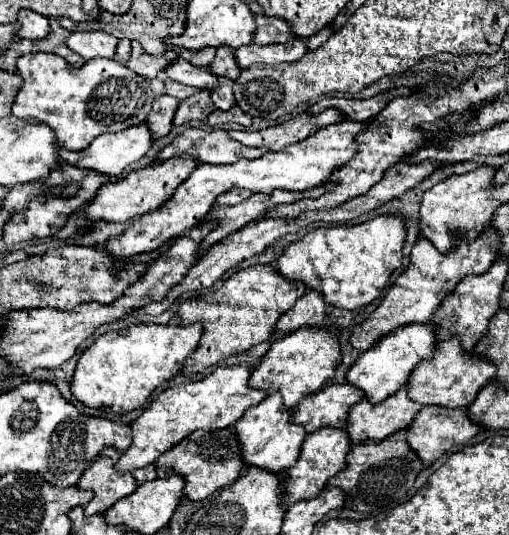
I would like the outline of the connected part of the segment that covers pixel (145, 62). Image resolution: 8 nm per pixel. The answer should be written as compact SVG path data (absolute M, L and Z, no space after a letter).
M132 42L132 52L130 52L130 60L126 62L126 66L128 66L132 72L140 74L142 78L150 80L150 78L158 76L172 60L176 60L176 56L178 56L178 54L176 54L174 50L166 50L166 52L160 54L160 56L150 56L150 54L146 54L146 52L142 50L142 46L140 46L138 42Z

